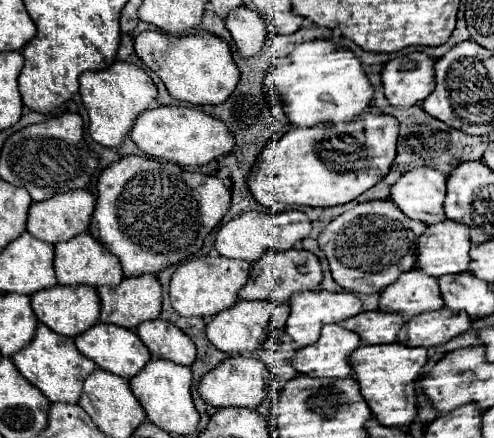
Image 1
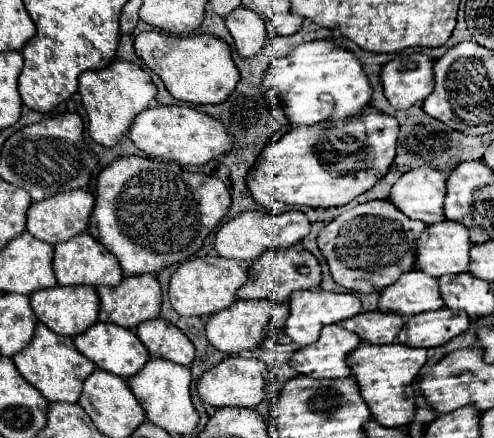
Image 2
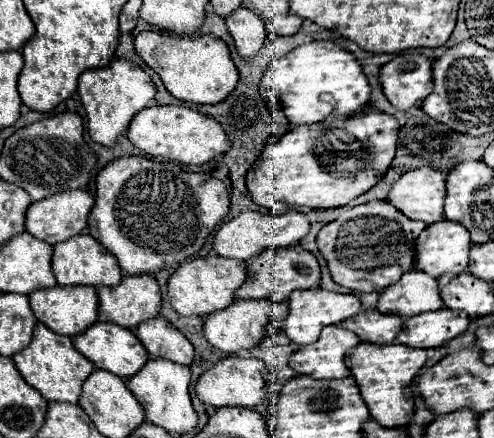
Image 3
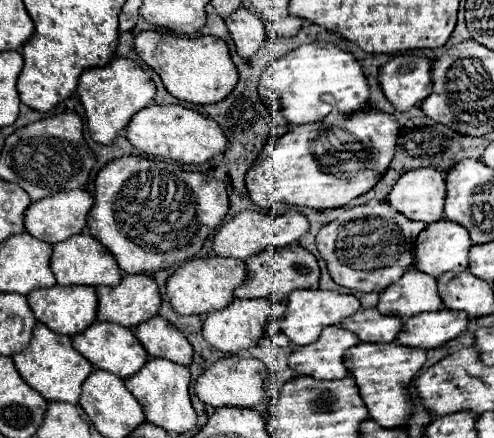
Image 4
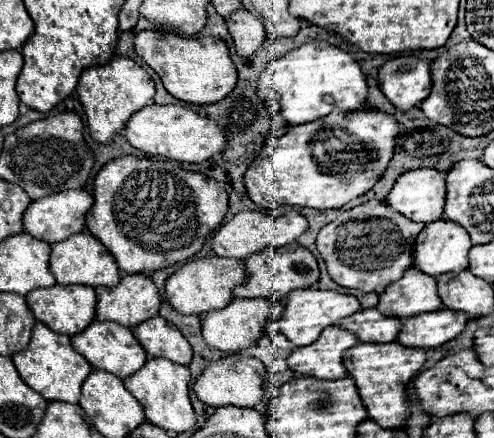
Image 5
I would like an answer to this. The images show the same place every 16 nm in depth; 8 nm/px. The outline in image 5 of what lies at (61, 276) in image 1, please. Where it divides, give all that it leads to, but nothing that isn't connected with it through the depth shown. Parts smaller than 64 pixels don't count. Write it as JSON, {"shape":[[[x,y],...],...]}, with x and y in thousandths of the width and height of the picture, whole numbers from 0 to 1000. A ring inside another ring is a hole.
{"shape":[[[158,530],[138,548],[101,557],[101,621],[109,626],[113,644],[126,653],[138,648],[174,648],[174,653],[231,653],[243,639],[243,612],[231,584],[194,548],[182,530]]]}

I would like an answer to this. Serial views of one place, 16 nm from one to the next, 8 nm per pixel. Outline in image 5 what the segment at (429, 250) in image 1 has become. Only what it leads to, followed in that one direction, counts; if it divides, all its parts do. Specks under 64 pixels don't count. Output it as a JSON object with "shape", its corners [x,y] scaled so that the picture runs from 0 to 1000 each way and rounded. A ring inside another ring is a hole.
{"shape":[[[891,498],[854,521],[838,548],[838,607],[870,630],[899,621],[935,621],[947,612],[947,571],[955,566],[947,530],[915,502]]]}

